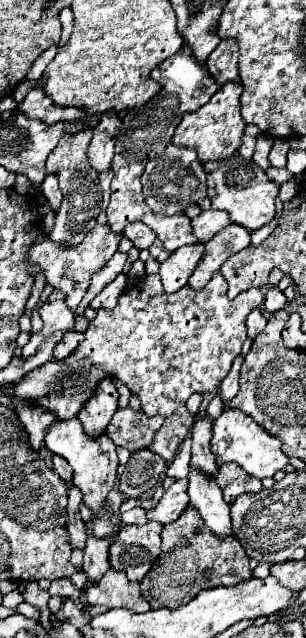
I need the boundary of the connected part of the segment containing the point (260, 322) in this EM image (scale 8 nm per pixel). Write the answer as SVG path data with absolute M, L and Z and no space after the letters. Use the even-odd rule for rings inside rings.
M253 309L251 313L249 313L249 317L247 317L247 335L251 337L251 339L255 339L263 329L265 329L265 325L267 325L267 319L263 317L263 313L259 311L259 309Z

